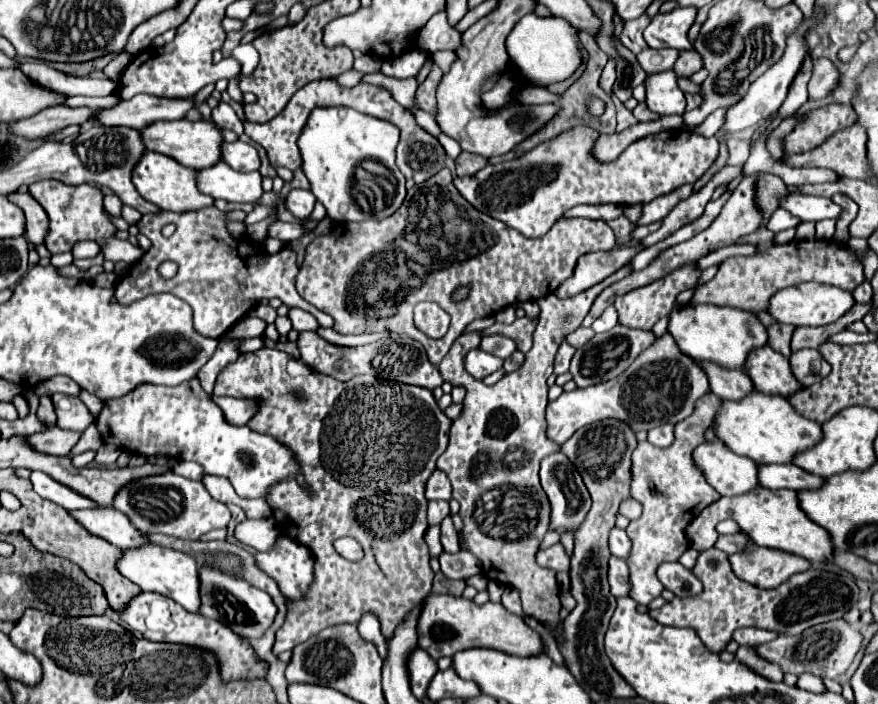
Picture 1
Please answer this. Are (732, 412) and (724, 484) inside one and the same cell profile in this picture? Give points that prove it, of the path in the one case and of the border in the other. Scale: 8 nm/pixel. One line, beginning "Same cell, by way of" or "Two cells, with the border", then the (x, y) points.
Two cells, with the border (715, 439), (728, 446), (735, 454), (746, 456), (760, 465)

